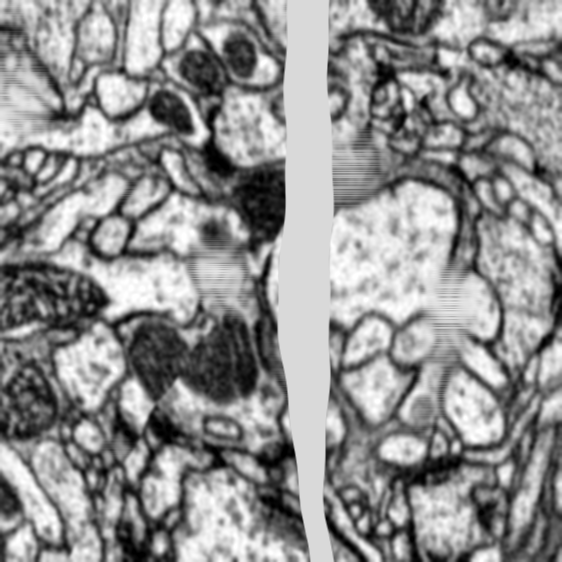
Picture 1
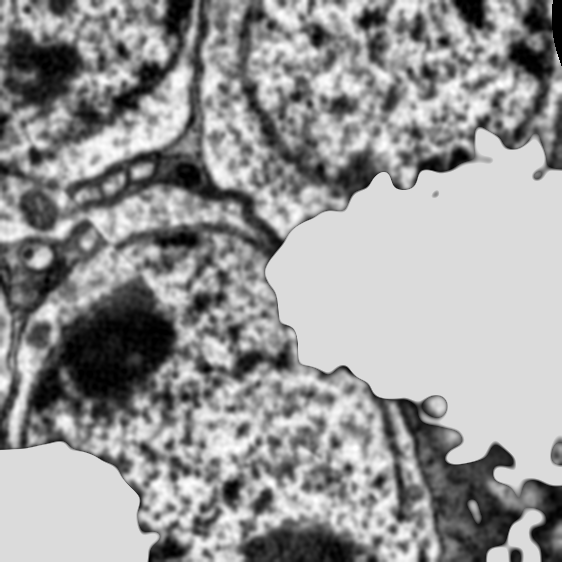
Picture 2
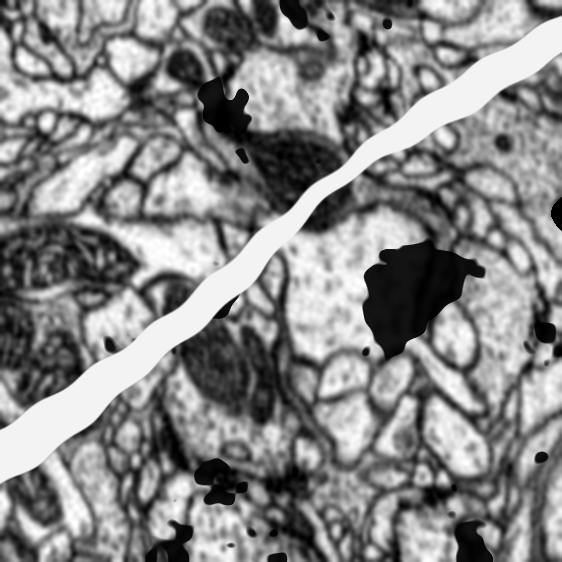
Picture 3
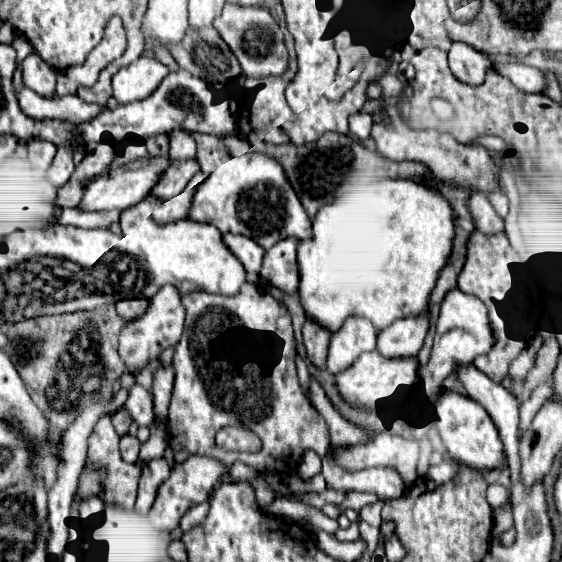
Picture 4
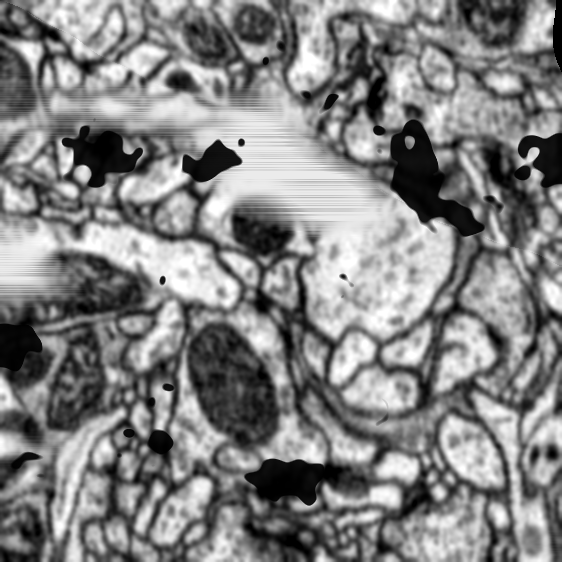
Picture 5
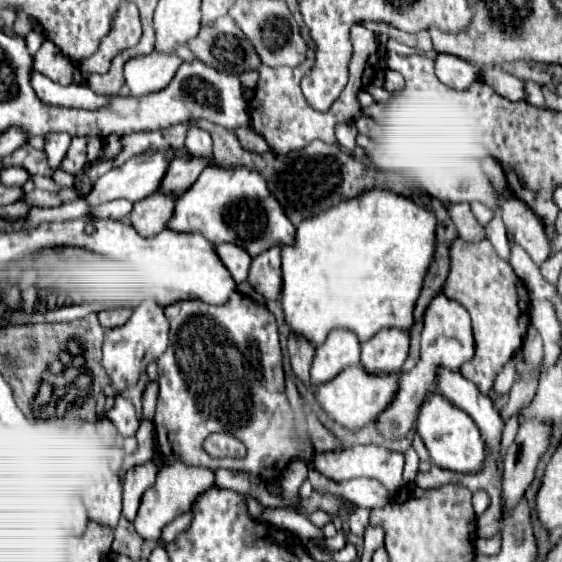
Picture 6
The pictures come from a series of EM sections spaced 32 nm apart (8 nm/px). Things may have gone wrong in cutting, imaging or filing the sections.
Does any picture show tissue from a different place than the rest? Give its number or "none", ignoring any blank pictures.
2

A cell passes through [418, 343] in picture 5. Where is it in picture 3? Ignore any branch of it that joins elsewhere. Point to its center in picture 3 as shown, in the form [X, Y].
[391, 380]

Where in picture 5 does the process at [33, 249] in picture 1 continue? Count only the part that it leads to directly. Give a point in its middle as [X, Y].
[152, 183]

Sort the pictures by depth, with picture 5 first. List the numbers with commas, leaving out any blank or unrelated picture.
5, 4, 6, 1, 3

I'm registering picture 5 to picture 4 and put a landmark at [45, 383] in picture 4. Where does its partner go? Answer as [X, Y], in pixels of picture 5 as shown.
[45, 399]

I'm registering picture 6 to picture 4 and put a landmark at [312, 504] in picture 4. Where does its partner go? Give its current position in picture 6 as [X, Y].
[298, 514]

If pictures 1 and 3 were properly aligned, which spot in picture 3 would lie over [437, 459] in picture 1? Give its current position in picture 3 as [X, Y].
[421, 490]

